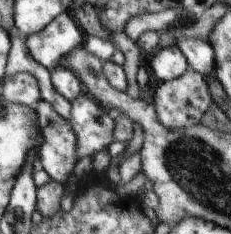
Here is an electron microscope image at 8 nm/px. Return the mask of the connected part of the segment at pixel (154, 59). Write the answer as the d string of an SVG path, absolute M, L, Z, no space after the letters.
M177 45L159 49L146 63L163 82L183 75L189 67L187 58Z

